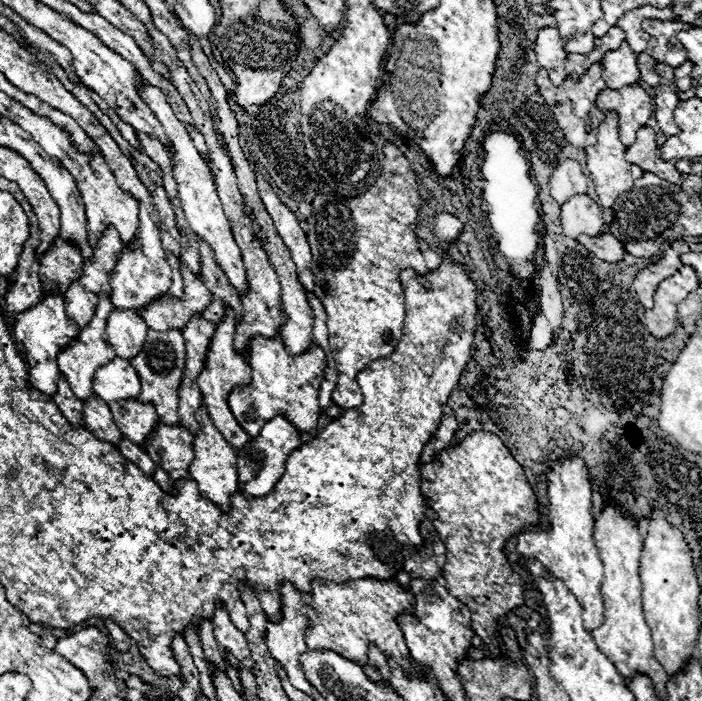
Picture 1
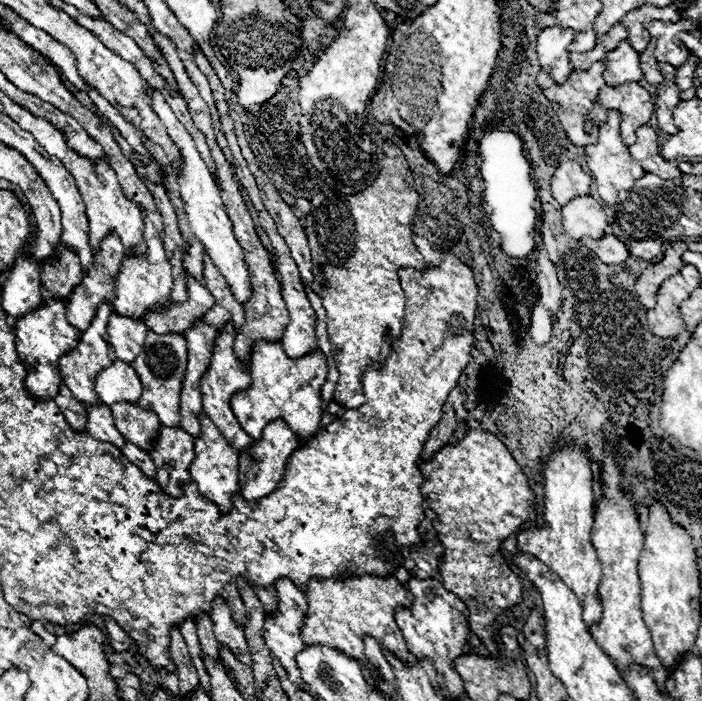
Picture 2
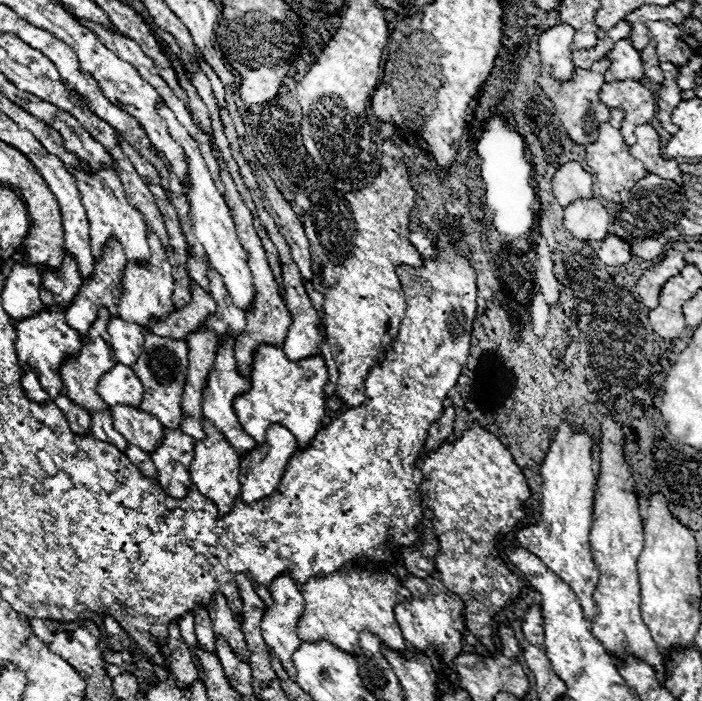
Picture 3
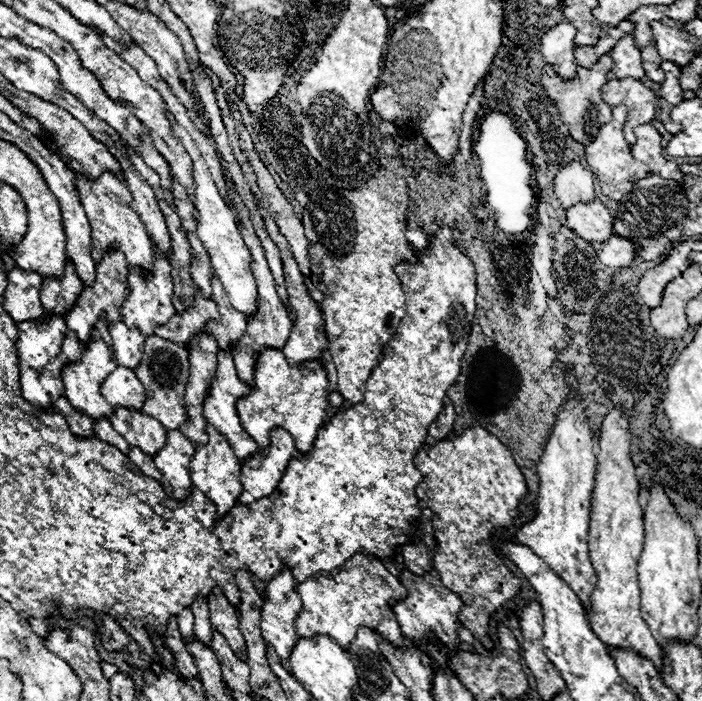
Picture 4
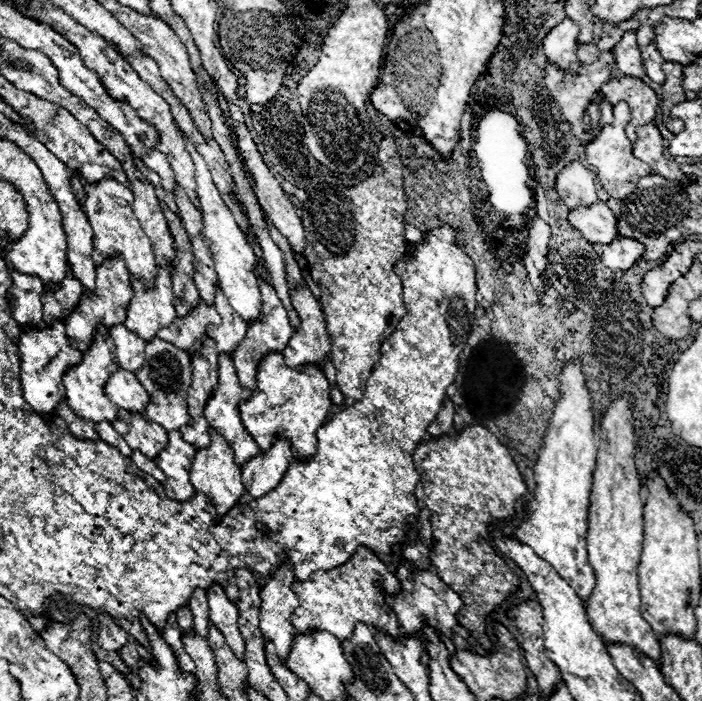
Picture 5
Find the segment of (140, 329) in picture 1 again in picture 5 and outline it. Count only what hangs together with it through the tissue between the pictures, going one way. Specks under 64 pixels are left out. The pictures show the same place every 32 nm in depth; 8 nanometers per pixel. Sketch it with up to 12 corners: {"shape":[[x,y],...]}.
{"shape":[[124,324],[112,326],[118,366],[136,372],[146,342]]}

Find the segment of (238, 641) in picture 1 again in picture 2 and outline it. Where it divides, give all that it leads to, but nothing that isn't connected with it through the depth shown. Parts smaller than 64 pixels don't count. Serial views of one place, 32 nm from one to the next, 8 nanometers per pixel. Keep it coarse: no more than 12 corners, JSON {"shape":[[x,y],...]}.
{"shape":[[220,596],[210,618],[216,640],[246,666],[252,666],[244,632],[234,624]]}

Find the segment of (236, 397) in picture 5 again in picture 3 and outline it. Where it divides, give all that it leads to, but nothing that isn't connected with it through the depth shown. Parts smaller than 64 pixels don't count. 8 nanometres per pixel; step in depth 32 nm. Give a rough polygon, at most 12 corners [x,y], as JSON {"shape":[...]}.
{"shape":[[234,340],[218,344],[204,384],[204,416],[244,454],[256,442],[232,400],[250,390],[238,372]]}

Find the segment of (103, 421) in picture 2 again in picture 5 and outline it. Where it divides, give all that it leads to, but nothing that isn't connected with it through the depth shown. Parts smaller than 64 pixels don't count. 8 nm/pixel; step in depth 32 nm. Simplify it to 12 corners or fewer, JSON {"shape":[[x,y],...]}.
{"shape":[[98,422],[96,432],[102,442],[130,456],[130,446],[110,422]]}

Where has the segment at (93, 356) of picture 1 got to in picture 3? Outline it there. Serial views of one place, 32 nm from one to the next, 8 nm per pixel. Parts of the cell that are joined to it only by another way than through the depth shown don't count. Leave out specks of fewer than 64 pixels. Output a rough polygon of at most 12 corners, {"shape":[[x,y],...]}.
{"shape":[[108,308],[82,338],[80,354],[60,366],[68,396],[84,410],[108,408],[96,392],[116,364],[104,340]]}

